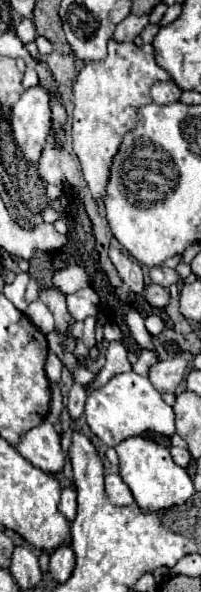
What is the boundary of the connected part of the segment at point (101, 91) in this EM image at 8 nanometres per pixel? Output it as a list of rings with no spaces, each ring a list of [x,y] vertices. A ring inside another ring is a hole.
[[[110,40],[108,56],[102,62],[88,62],[74,82],[74,114],[72,114],[72,148],[80,160],[84,180],[96,204],[106,196],[112,158],[116,156],[126,132],[136,128],[136,112],[142,104],[150,104],[150,88],[154,82],[170,82],[170,74],[154,60],[150,44],[136,46],[132,42],[118,44]]]

